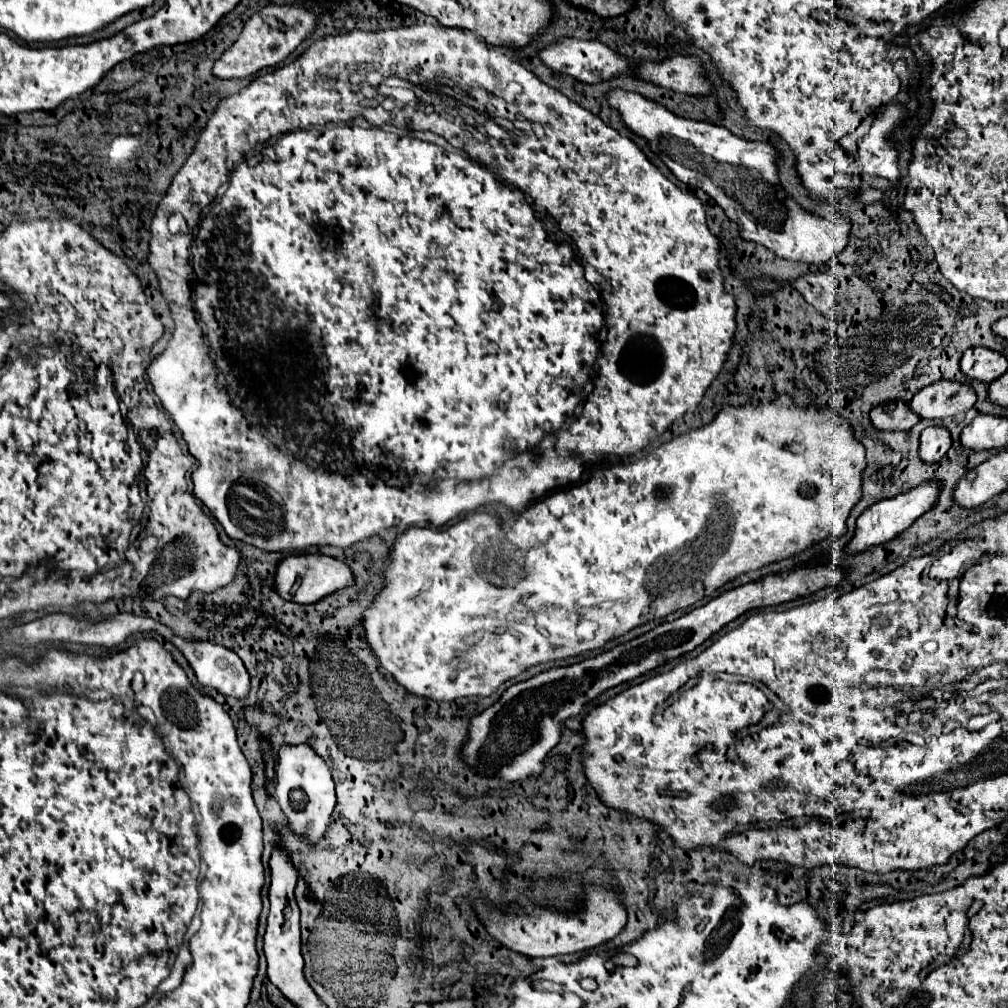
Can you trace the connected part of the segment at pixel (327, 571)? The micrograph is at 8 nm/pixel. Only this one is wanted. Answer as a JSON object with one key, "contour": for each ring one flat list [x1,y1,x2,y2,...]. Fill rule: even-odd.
{"contour":[[300,554,300,556,288,556,278,566,278,594,286,600,298,602,298,604,316,604,322,598,326,598,332,592,344,590,354,584,354,572,340,560,322,556,322,554]]}

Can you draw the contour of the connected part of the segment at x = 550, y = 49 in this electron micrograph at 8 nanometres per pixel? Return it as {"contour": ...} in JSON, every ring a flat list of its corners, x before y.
{"contour":[[560,38,558,42,540,50,540,60,552,70,570,74,570,76,574,76,582,82,588,82,588,84,596,84,596,82,602,82,602,80,610,80,616,74,630,72,628,60,622,60,622,56,616,56,616,52,612,52,606,44,602,44,598,40]]}

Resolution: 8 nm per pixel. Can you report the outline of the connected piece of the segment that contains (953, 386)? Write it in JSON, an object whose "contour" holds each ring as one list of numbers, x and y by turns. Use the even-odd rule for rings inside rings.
{"contour":[[938,382,922,388,910,402,910,410,920,418,946,418,958,412,968,412,976,402,970,388,958,382]]}

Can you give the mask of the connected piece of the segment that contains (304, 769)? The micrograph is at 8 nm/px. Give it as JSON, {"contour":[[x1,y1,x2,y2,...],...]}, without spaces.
{"contour":[[284,746,280,750,280,760,276,766,276,792,274,792,282,812,288,818,290,832,298,838,306,840,310,838,312,846,316,846,320,840,324,840,324,834,328,832,332,812,336,806,336,794,334,794,334,782,330,778,330,770,326,762,308,746]]}

